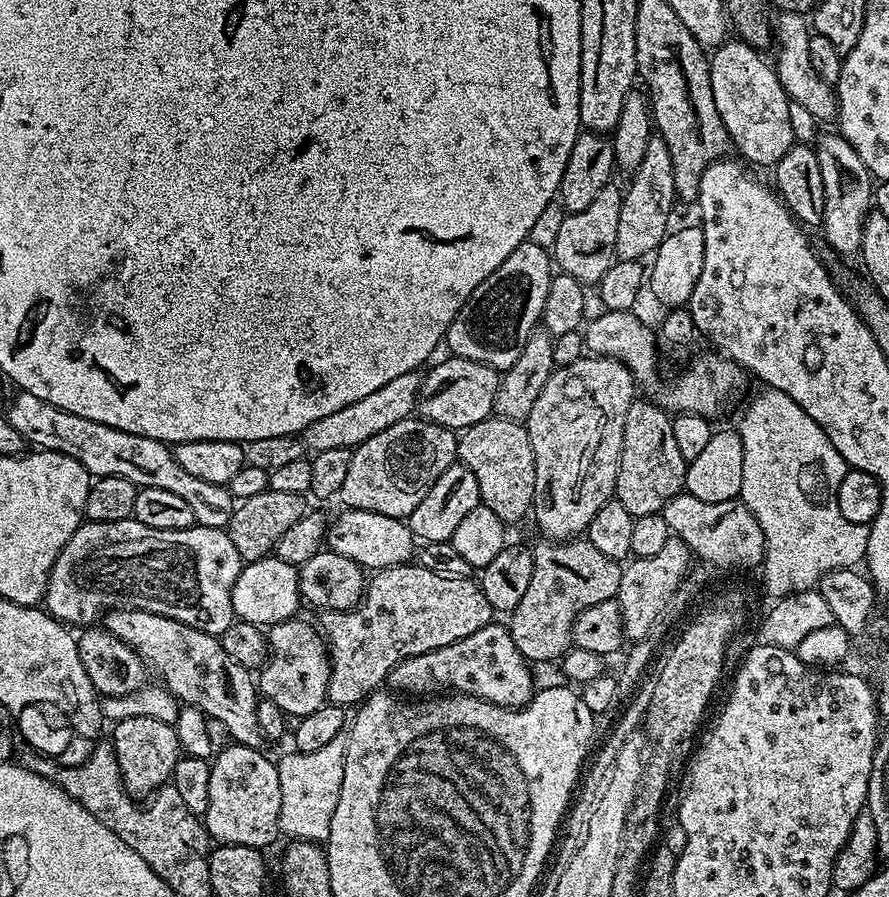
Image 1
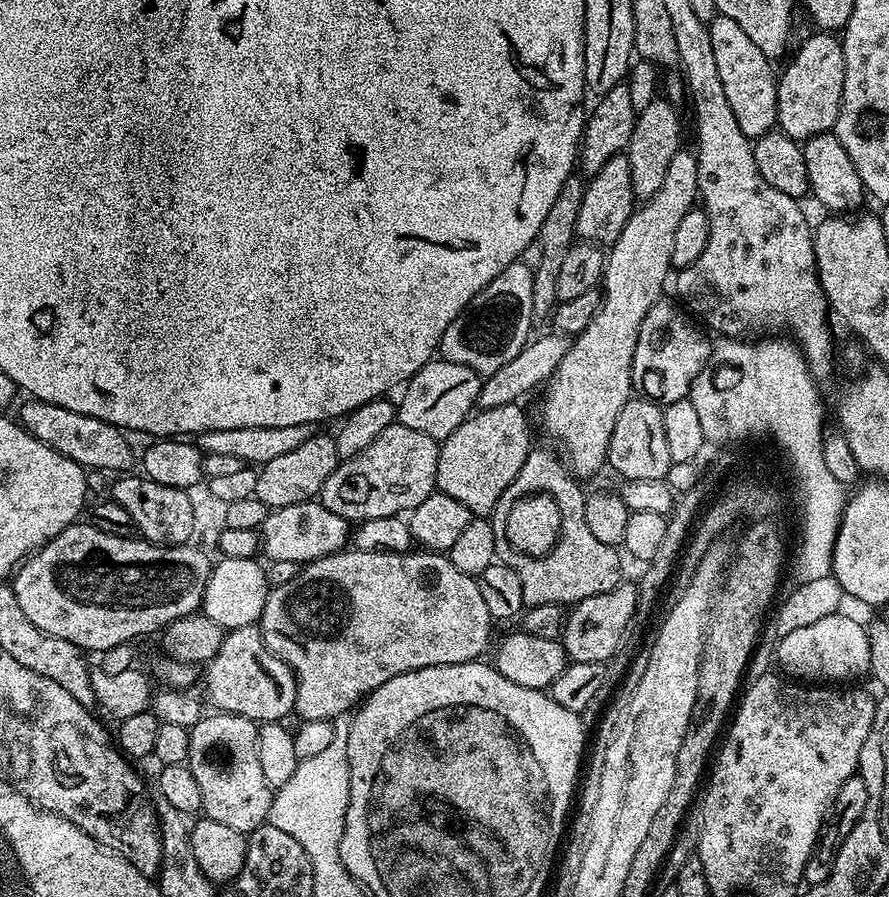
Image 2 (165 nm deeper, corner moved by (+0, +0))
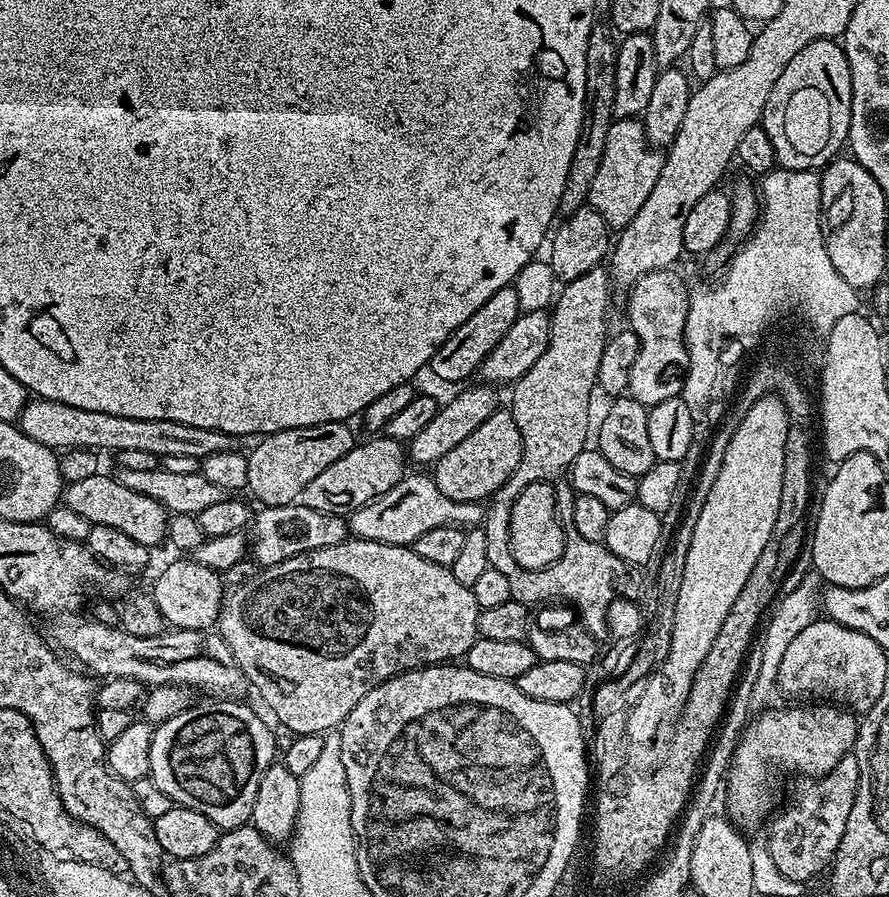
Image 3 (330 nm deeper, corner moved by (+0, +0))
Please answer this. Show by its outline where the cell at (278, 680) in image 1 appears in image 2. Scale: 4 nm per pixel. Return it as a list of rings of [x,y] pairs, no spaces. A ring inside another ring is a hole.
[[[247,624],[231,629],[225,635],[222,646],[212,660],[208,661],[202,672],[202,684],[208,691],[207,703],[213,704],[213,709],[224,714],[241,716],[247,720],[254,720],[260,724],[275,724],[283,721],[284,716],[292,716],[296,707],[296,674],[288,667],[285,660],[280,660],[267,651],[263,640],[260,638],[260,630],[256,624]]]

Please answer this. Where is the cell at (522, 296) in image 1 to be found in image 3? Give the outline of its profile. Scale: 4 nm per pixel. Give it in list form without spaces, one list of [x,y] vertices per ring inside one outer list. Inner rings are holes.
[[[509,286],[490,294],[490,298],[486,298],[486,302],[482,302],[482,306],[478,306],[478,310],[474,310],[474,314],[470,314],[470,318],[466,318],[466,322],[462,322],[462,326],[458,326],[450,338],[446,338],[446,342],[442,342],[440,349],[432,356],[430,372],[448,384],[457,383],[456,385],[464,382],[459,380],[464,380],[467,376],[475,377],[486,354],[498,346],[498,342],[506,335],[506,330],[514,326],[520,314],[515,287]]]

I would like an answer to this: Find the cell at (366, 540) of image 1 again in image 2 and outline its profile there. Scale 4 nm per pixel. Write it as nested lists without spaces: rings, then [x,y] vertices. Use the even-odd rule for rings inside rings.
[[[316,500],[271,509],[258,531],[262,541],[263,555],[268,555],[269,561],[281,559],[294,562],[299,566],[323,556],[329,556],[332,552],[341,551],[350,540],[349,521],[326,510],[326,506]]]

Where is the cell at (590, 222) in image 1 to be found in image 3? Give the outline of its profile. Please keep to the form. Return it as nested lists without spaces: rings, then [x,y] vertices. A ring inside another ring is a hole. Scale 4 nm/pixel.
[[[613,119],[610,134],[606,134],[606,150],[602,150],[598,174],[594,174],[594,182],[590,182],[588,204],[598,214],[602,214],[609,229],[625,228],[630,218],[642,210],[646,198],[650,198],[650,190],[654,190],[654,182],[658,182],[663,165],[661,149],[652,147],[646,138],[643,119]]]

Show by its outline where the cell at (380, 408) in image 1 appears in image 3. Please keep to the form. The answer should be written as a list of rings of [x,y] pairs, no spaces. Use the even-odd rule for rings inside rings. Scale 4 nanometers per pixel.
[[[29,399],[18,419],[20,431],[34,442],[53,450],[60,448],[101,448],[115,454],[122,450],[138,450],[141,454],[154,454],[158,458],[168,455],[191,457],[203,462],[210,454],[231,452],[233,437],[218,430],[206,430],[202,426],[186,426],[182,422],[170,422],[166,418],[122,418],[118,414],[102,414],[102,410],[82,410],[78,406],[66,406],[57,400]]]

